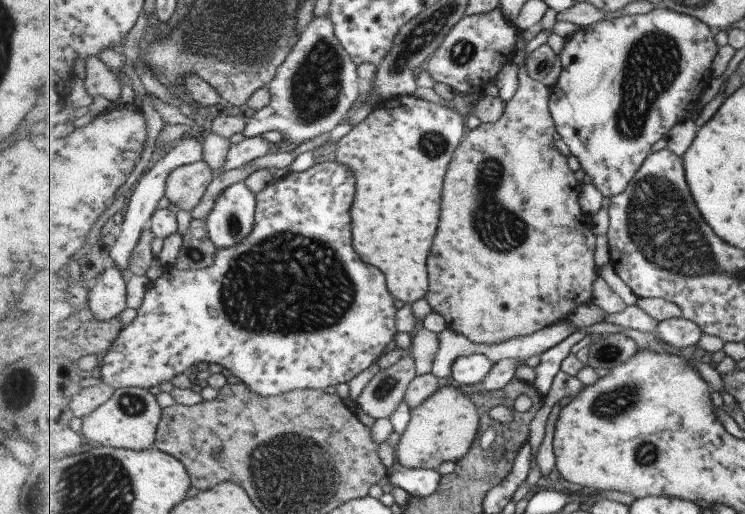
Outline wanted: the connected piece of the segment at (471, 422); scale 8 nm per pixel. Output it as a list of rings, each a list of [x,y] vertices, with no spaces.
[[[445,386],[429,401],[411,412],[410,422],[396,446],[403,468],[437,468],[445,461],[461,461],[473,447],[480,430],[478,409],[459,387]]]

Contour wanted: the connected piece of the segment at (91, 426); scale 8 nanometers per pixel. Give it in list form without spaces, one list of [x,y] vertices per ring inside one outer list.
[[[120,387],[108,402],[85,416],[77,426],[83,438],[95,442],[95,446],[145,451],[153,448],[158,440],[162,410],[157,404],[157,398],[149,390],[140,387]]]

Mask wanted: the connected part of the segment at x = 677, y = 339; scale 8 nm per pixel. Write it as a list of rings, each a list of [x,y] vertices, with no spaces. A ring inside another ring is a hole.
[[[678,317],[662,321],[658,325],[657,335],[666,348],[676,347],[680,349],[697,346],[699,340],[702,340],[703,332],[695,322],[684,317]]]

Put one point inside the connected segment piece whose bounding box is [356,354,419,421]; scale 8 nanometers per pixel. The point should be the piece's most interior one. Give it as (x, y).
(387, 389)

